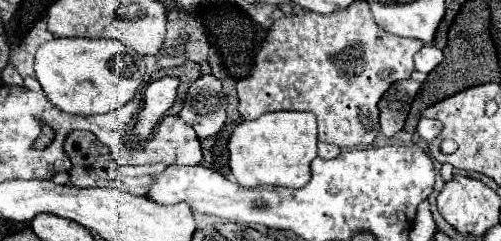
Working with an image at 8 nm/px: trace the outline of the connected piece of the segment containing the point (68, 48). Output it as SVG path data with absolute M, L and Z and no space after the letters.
M53 39L43 43L35 55L35 77L49 101L75 115L109 113L133 99L145 75L143 57L115 39Z

